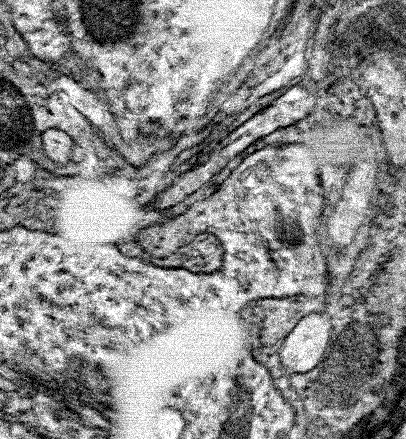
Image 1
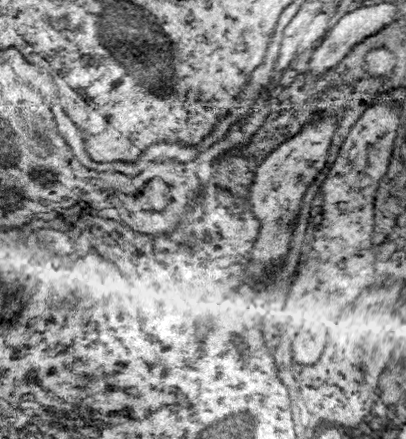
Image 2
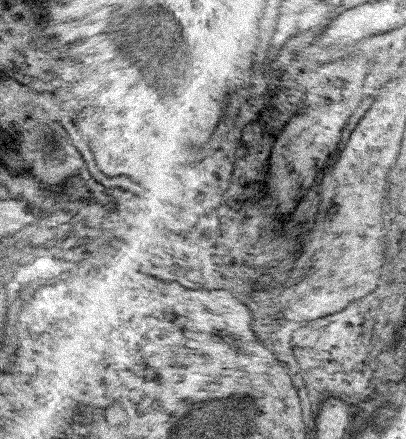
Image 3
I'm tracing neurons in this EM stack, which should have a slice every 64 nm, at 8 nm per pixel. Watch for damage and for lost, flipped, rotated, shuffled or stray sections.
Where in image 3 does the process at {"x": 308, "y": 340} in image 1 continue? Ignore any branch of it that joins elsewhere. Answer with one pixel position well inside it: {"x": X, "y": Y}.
{"x": 306, "y": 337}

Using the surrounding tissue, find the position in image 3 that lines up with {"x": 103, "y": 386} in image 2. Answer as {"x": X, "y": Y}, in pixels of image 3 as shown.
{"x": 98, "y": 380}

